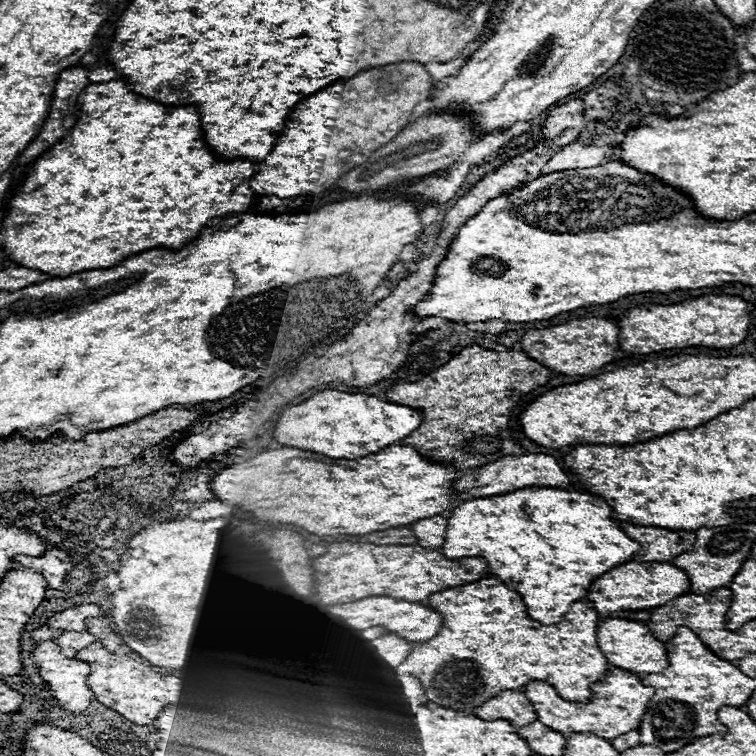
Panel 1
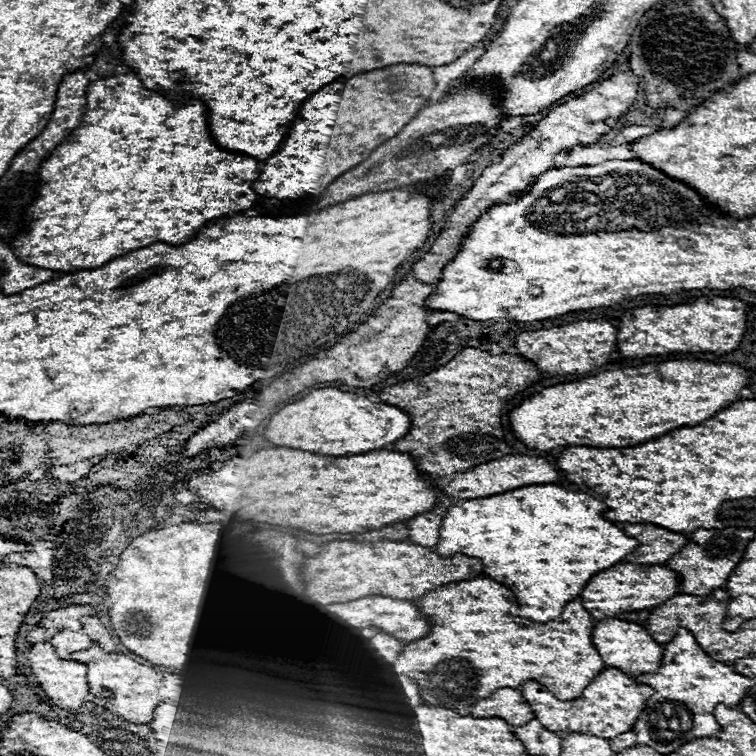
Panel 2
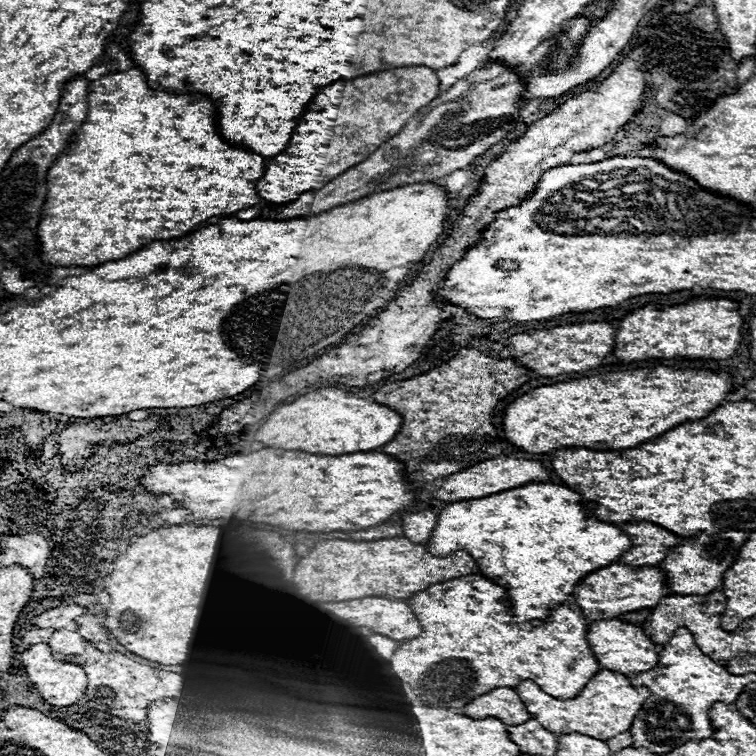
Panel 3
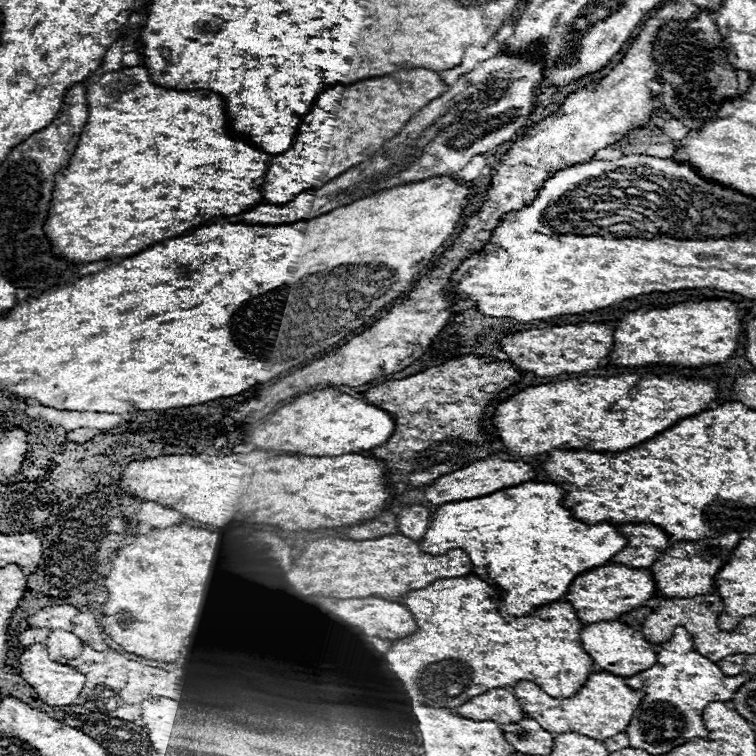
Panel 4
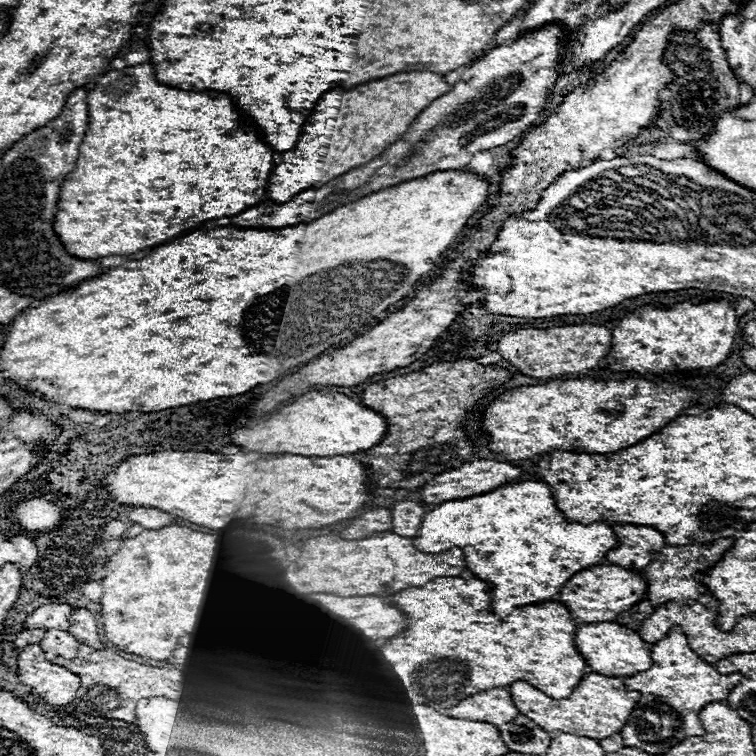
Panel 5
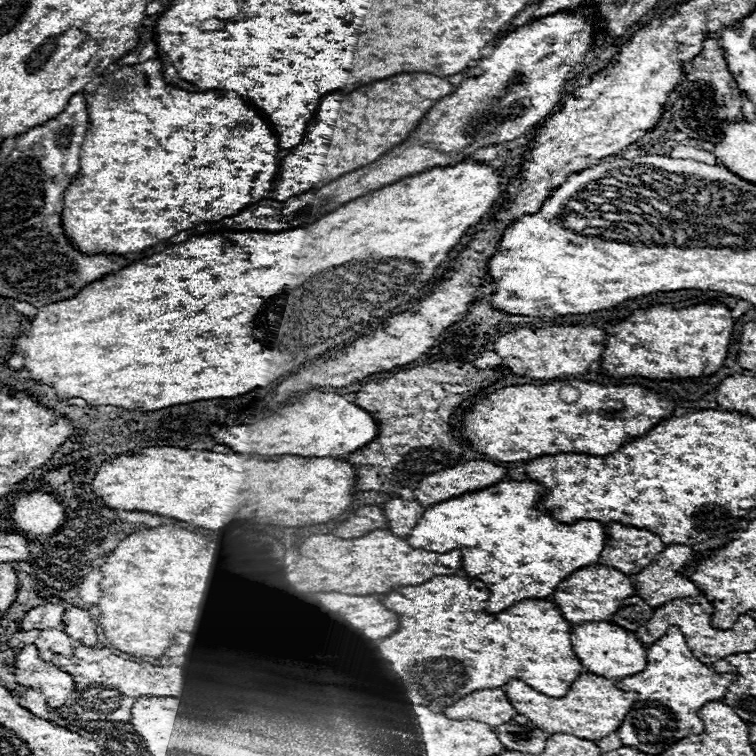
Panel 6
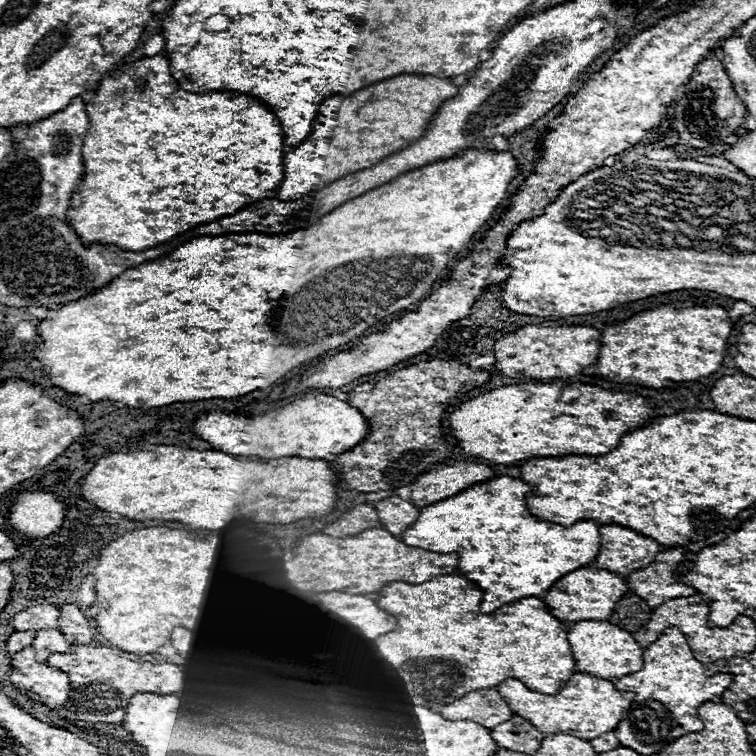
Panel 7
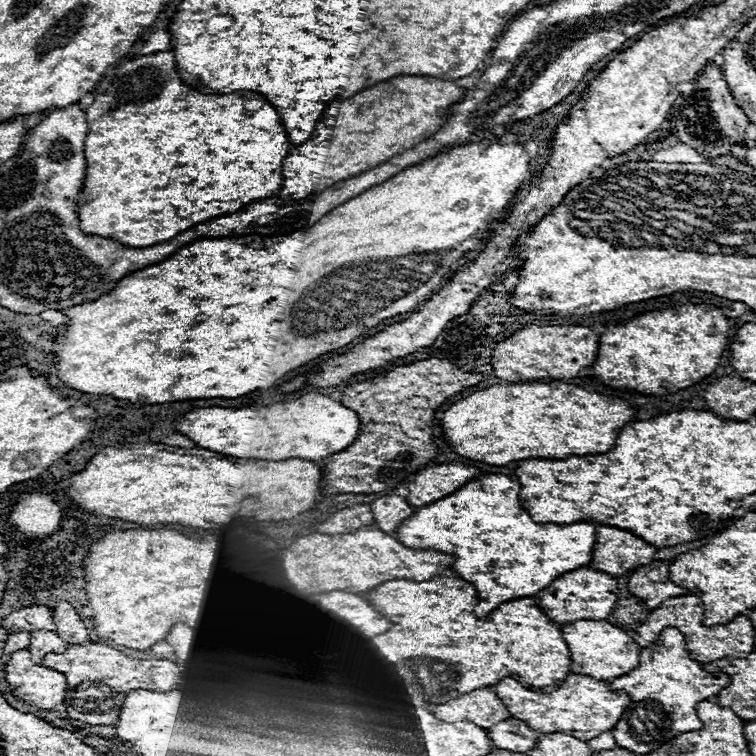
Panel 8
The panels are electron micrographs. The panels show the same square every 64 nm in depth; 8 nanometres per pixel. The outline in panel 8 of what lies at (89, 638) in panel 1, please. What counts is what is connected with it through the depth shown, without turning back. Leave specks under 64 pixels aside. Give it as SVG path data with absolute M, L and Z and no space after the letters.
M36 630L30 638L30 654L34 664L42 664L46 652L64 652L68 644L52 630Z

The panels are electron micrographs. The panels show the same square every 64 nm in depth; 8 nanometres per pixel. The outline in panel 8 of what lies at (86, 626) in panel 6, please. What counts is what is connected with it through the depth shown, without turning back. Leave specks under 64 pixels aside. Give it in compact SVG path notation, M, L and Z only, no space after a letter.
M60 602L54 608L54 624L58 636L62 636L68 644L88 644L88 628L82 622L76 608L68 602Z

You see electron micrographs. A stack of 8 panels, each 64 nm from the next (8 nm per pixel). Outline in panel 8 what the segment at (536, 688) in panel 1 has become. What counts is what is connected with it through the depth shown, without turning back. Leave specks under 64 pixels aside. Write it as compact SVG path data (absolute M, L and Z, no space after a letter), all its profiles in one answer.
M570 674L552 694L528 690L514 678L500 680L494 686L494 692L506 704L510 716L518 716L518 720L524 720L536 732L542 732L542 734L564 732L584 742L596 738L600 732L612 730L622 718L626 706L630 704L630 694L622 690L610 690L608 682L594 680L582 674Z

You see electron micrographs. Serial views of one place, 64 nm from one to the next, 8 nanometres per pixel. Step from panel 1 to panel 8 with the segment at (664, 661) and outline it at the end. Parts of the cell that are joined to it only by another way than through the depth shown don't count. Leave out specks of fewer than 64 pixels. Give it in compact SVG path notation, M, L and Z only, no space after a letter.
M578 620L562 626L562 634L570 648L574 674L586 674L596 680L614 680L614 676L632 672L640 664L640 646L624 630L606 620Z

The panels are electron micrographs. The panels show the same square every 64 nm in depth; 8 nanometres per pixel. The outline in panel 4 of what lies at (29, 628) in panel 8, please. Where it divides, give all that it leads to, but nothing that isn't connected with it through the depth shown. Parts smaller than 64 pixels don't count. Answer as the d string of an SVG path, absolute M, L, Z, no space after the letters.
M64 604L64 606L46 606L40 612L36 612L34 616L30 616L30 626L32 628L48 628L48 630L74 628L72 626L72 618L78 614L80 610L76 606Z

